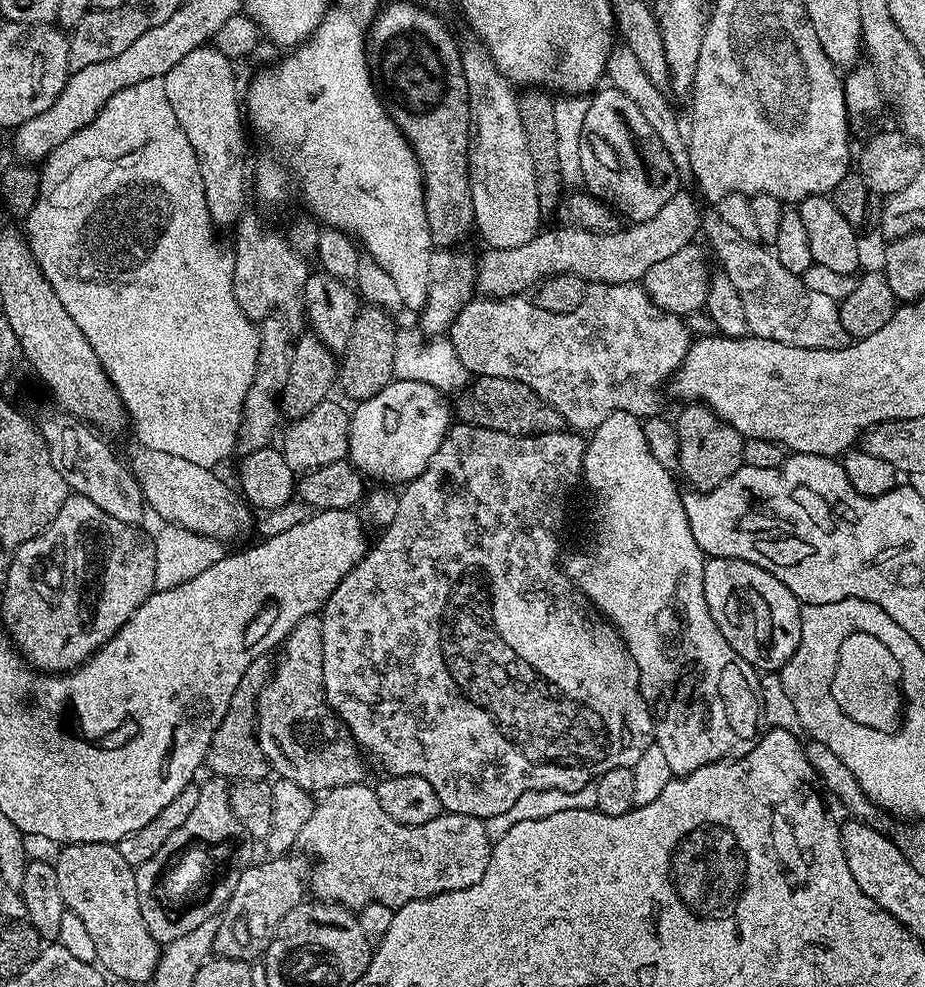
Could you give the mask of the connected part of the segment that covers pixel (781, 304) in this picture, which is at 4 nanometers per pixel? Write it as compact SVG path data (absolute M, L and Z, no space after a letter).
M714 210L701 215L700 232L710 244L715 261L717 258L721 263L722 271L741 296L751 335L806 349L847 347L850 337L842 326L839 303L806 286L803 277L787 270L769 247L743 237Z

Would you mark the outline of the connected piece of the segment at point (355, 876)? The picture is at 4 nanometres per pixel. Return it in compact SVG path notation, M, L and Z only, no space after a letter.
M368 782L359 784L351 784L350 786L338 786L337 788L329 788L323 793L324 800L313 807L310 814L310 822L306 822L306 826L302 826L300 831L299 847L314 861L310 868L310 888L316 891L315 895L325 902L333 904L342 904L345 908L359 910L365 908L367 904L381 904L382 906L390 906L392 909L398 909L406 906L406 902L414 902L418 898L430 898L434 894L446 894L450 890L466 890L466 886L474 886L474 882L482 879L482 874L486 874L486 866L490 862L490 854L492 853L493 841L488 838L488 831L484 825L484 821L477 816L467 816L466 814L458 814L457 812L444 812L435 816L430 822L422 822L422 826L406 826L394 822L394 818L390 818L390 814L386 814L386 810L382 810L382 806L378 803L378 794L375 787Z

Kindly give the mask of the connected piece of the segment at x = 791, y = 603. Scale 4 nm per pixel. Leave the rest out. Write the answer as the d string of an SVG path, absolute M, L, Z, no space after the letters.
M711 557L704 565L704 593L706 594L706 606L710 606L710 614L714 622L718 622L718 630L722 630L722 638L750 662L750 666L761 674L775 673L794 654L794 650L800 641L800 610L801 603L794 593L774 574L762 570L745 560L734 558Z

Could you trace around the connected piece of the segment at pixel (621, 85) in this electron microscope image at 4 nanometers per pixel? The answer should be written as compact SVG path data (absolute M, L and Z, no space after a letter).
M627 46L613 47L612 57L608 60L606 80L611 87L616 88L622 94L626 94L626 98L630 98L630 102L634 102L634 106L638 106L638 110L642 110L646 122L650 122L650 126L654 126L654 134L658 134L658 138L662 138L662 146L665 146L666 152L674 164L681 187L693 187L696 176L690 163L687 135L680 126L680 120L676 117L676 112L672 109L671 102L664 97L666 95L665 89L660 88L650 80L646 70L642 68L642 62L638 62L638 58L634 56Z

